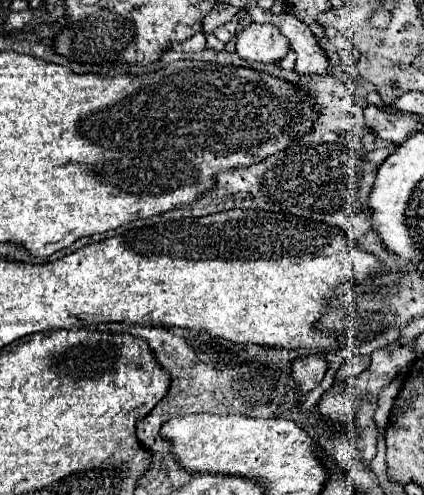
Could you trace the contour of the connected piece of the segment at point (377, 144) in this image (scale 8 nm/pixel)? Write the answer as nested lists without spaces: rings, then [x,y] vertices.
[[[364,136],[364,146],[366,146],[366,150],[376,150],[376,148],[396,148],[398,144],[394,144],[394,142],[388,142],[388,140],[382,140],[382,138],[378,138],[378,136]]]

